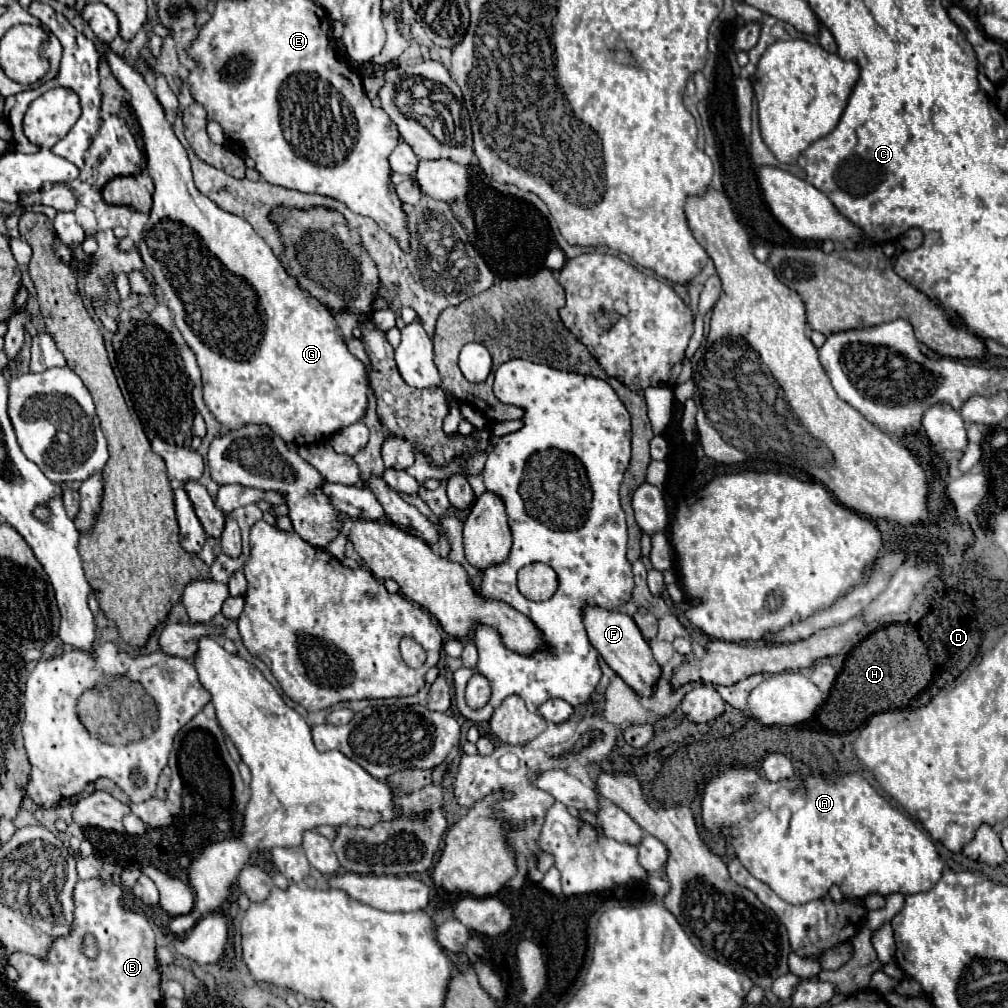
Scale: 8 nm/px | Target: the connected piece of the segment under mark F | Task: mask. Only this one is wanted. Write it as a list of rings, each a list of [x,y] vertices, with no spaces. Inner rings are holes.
[[[585,606],[583,624],[585,624],[591,646],[603,656],[607,666],[611,670],[615,670],[615,674],[619,674],[635,692],[639,692],[643,696],[651,696],[653,684],[657,682],[661,668],[653,660],[649,642],[643,638],[643,634],[635,626],[633,618],[627,614],[621,614],[619,610],[605,610],[601,606]]]

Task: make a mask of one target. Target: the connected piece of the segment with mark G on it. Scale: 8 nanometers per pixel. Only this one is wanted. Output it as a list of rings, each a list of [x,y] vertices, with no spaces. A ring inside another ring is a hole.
[[[103,48],[101,56],[131,98],[129,104],[133,106],[143,132],[147,170],[155,182],[153,208],[139,242],[139,252],[173,314],[177,330],[197,358],[197,366],[203,374],[203,398],[211,414],[227,430],[239,430],[247,424],[263,424],[285,442],[297,446],[329,440],[335,432],[359,422],[367,408],[365,366],[347,350],[333,314],[317,298],[311,298],[311,294],[299,288],[295,278],[283,270],[267,242],[255,234],[247,220],[221,210],[195,188],[187,152],[141,72],[109,48]],[[249,264],[263,264],[263,270],[251,274],[251,282],[265,312],[265,330],[249,330]]]

